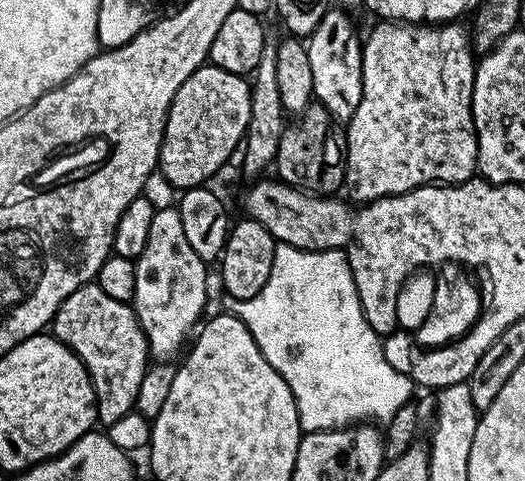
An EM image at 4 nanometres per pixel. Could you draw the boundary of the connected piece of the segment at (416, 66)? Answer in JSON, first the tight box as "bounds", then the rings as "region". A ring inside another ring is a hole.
{"bounds":[344,20,478,204],"region":[[[385,20],[379,21],[377,24],[379,26],[370,35],[365,35],[362,43],[362,95],[360,96],[360,104],[356,108],[356,116],[352,116],[352,120],[345,123],[344,126],[346,131],[345,193],[350,193],[351,196],[349,195],[349,197],[355,203],[365,204],[386,198],[390,194],[407,194],[410,190],[415,190],[417,186],[466,182],[475,177],[478,168],[478,141],[476,140],[470,105],[472,104],[476,55],[470,45],[467,27],[462,26],[462,24],[411,24]]]}

